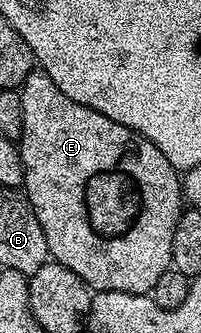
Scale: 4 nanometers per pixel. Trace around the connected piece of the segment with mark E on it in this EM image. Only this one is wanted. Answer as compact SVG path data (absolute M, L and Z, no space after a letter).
M38 68L25 79L19 95L25 116L23 135L18 140L25 164L22 189L41 224L41 232L45 232L48 255L77 272L92 291L150 295L157 280L172 269L175 222L185 209L181 178L175 167L136 130L109 120L109 116L85 104L69 100Z

